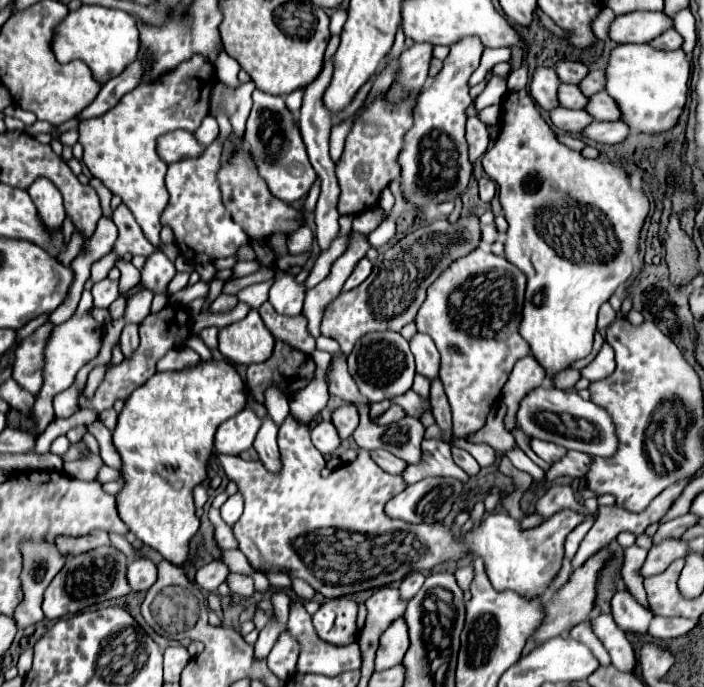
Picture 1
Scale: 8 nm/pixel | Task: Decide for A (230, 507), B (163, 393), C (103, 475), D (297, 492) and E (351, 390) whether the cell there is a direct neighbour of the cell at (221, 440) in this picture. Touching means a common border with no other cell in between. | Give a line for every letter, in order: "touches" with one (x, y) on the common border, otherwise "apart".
A: apart
B: touches (223, 422)
C: apart
D: touches (229, 454)
E: apart

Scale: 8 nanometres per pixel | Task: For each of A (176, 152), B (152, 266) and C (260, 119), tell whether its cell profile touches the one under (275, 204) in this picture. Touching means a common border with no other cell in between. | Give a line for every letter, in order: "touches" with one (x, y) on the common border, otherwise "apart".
A: apart
B: apart
C: touches (263, 177)

